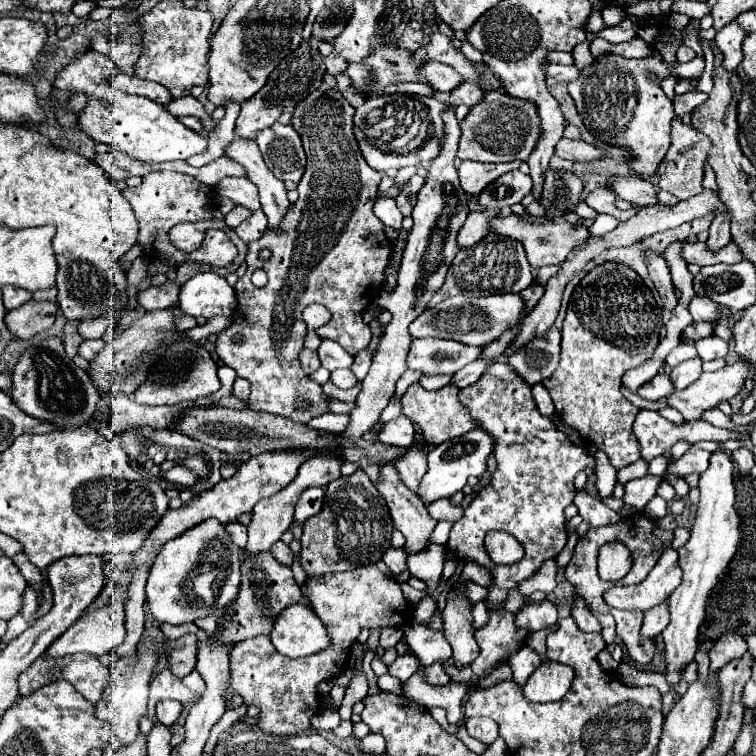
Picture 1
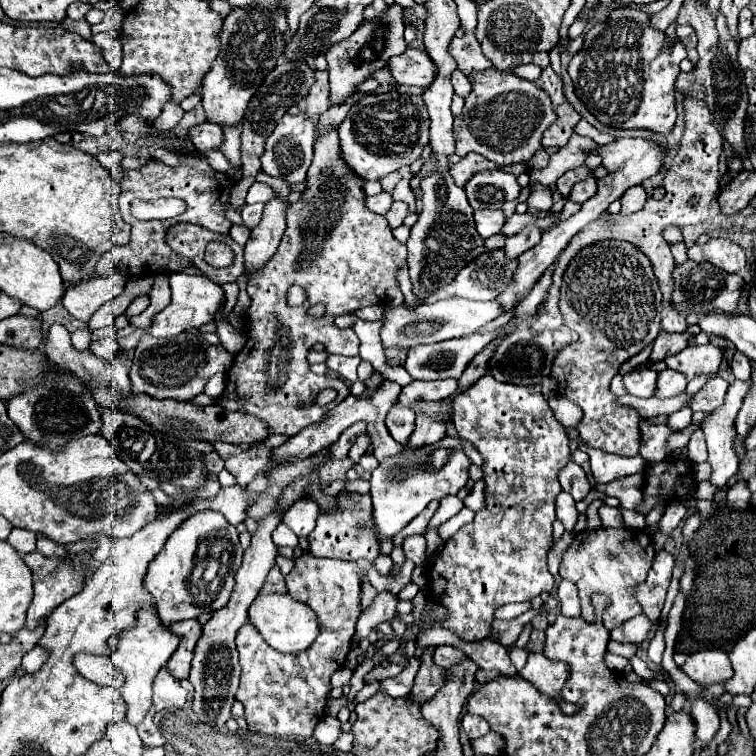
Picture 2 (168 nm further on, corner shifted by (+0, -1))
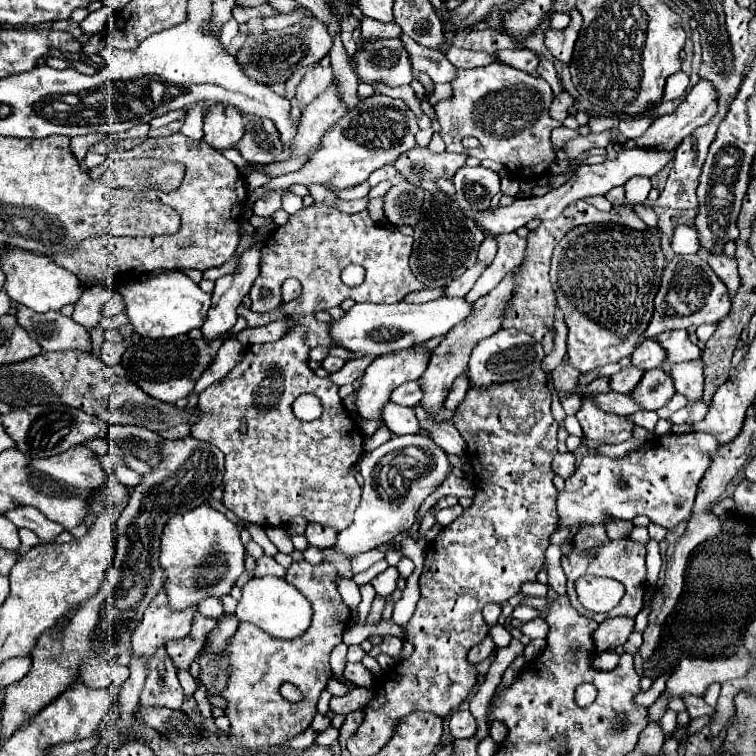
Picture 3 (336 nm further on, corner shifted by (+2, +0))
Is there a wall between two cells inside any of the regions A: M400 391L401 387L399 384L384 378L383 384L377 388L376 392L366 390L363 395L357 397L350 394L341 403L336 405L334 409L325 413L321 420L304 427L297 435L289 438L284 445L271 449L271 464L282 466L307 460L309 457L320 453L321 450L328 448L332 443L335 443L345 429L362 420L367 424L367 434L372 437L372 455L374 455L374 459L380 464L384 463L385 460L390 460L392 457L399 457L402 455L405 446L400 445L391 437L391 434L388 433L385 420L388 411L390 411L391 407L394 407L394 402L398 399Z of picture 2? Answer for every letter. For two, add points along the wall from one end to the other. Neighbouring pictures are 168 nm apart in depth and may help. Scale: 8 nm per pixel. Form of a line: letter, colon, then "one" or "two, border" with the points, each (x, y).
A: one

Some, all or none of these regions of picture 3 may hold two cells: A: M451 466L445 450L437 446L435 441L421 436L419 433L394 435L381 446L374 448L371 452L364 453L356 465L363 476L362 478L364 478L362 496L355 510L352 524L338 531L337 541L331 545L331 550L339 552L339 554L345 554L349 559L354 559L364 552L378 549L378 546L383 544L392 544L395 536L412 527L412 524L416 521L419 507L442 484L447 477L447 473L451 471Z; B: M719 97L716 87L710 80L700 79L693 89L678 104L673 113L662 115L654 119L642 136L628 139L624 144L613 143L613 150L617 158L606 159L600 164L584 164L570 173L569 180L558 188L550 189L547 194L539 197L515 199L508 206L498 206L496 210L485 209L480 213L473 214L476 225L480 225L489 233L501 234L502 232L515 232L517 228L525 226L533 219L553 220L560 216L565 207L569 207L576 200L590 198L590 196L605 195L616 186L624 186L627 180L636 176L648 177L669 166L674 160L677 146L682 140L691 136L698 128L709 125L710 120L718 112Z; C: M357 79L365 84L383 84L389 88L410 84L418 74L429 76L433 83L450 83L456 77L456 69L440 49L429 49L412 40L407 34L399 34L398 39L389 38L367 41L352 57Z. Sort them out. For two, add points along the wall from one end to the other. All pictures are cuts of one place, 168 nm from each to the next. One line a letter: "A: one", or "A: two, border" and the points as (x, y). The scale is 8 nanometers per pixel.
A: one
B: two, border (623, 144), (627, 147), (638, 145), (641, 147), (675, 149)
C: two, border (397, 39), (408, 54), (411, 71), (415, 75)

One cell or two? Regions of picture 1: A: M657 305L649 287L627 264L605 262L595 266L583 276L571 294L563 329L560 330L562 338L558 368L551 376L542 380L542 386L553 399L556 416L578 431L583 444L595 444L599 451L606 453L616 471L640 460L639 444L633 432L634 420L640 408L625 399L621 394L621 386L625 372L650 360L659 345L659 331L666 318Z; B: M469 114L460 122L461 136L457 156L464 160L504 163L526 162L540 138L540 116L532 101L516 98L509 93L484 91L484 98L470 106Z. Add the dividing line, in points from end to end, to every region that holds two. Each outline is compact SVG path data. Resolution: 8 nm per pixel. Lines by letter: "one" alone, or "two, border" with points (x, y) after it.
A: one
B: one

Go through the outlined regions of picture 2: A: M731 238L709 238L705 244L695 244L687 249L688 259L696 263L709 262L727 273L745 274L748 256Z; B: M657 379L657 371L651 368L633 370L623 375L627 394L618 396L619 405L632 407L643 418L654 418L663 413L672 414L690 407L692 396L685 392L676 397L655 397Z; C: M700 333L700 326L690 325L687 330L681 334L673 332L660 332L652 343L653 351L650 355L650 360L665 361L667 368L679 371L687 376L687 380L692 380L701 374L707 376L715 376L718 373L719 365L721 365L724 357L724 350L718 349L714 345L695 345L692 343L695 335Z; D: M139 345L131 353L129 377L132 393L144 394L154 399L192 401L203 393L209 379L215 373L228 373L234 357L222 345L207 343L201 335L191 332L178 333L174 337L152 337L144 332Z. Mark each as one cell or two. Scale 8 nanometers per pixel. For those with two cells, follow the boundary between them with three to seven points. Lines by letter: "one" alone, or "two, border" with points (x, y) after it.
A: one
B: two, border (627, 393), (644, 398), (654, 396)
C: two, border (691, 343), (675, 354), (670, 354), (663, 359)
D: one

